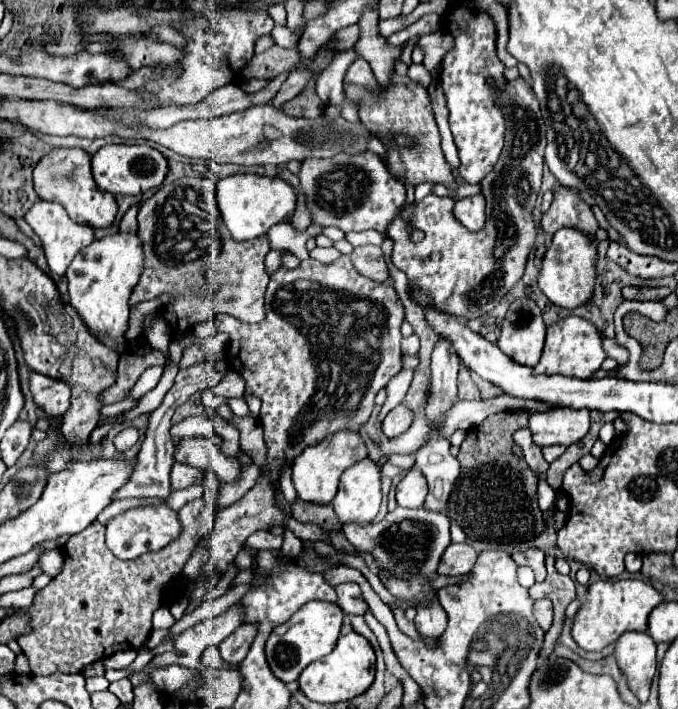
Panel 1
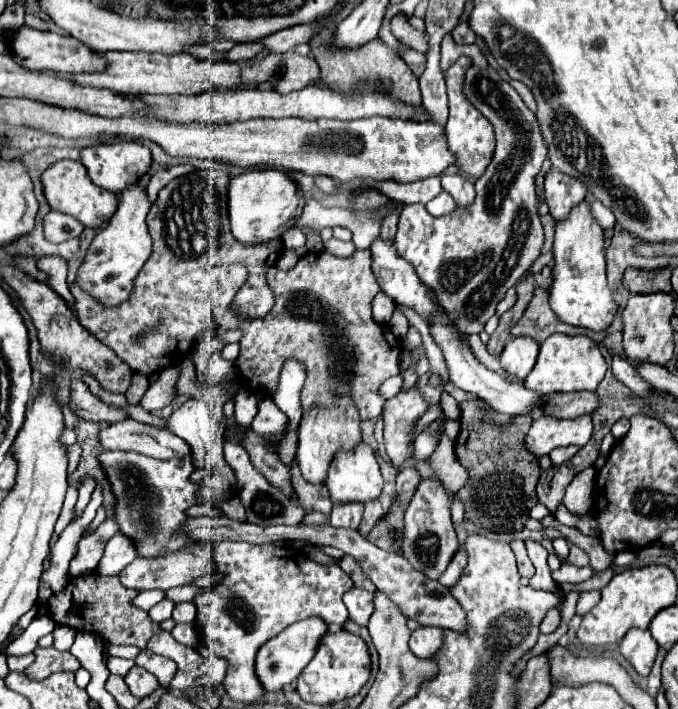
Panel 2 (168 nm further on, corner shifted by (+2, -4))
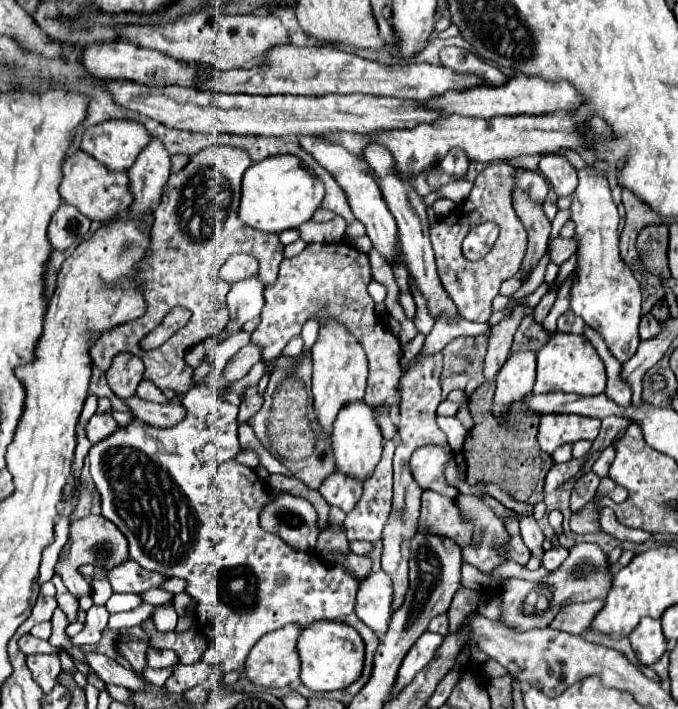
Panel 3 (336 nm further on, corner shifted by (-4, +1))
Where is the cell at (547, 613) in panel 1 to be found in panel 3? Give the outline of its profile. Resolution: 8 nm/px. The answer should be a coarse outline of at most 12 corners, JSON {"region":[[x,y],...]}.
{"region":[[604,600],[564,606],[550,626],[582,634]]}

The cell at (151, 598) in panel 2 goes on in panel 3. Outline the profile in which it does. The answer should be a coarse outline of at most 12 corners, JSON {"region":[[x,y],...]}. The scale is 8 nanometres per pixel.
{"region":[[112,594],[106,602],[110,614],[140,606],[138,594]]}

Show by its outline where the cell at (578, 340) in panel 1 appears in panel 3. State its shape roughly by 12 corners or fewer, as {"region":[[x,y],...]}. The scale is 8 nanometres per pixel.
{"region":[[582,336],[536,352],[534,394],[596,396],[606,370]]}

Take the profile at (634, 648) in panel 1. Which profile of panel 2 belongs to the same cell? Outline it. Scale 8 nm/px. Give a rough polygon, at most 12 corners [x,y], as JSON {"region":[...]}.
{"region":[[632,629],[620,653],[648,677],[658,653],[650,631]]}

